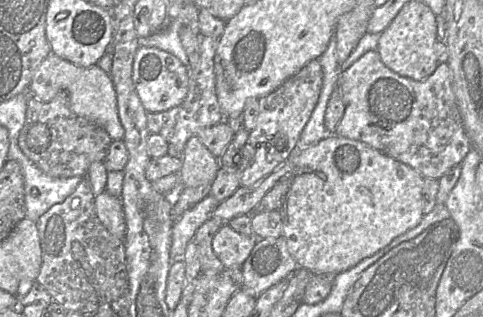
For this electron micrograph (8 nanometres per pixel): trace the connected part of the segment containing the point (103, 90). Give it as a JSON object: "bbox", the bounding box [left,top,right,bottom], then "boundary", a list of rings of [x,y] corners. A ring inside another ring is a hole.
{"bbox":[28,52,124,141],"boundary":[[[50,52],[36,69],[28,91],[29,95],[41,102],[50,102],[58,93],[64,92],[73,113],[102,127],[112,141],[122,140],[124,137],[112,78],[97,64],[89,67],[78,66]]]}

